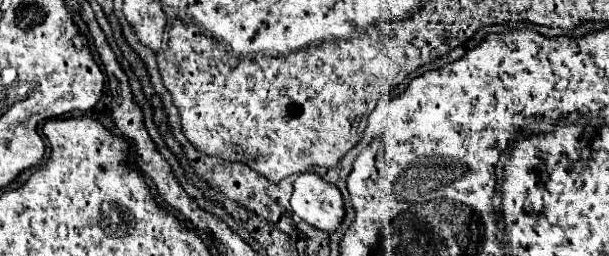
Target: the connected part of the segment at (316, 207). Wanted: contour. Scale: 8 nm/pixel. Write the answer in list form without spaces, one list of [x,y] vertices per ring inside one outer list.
[[[309,172],[295,180],[291,208],[301,220],[325,232],[337,230],[345,216],[341,192]]]

